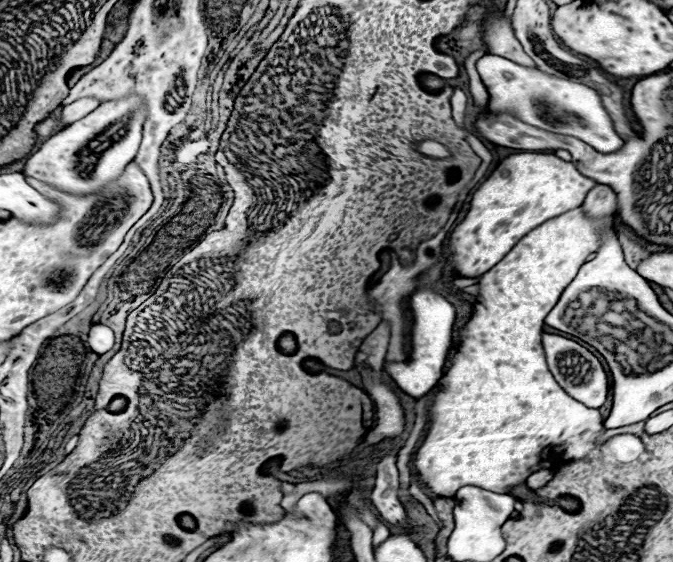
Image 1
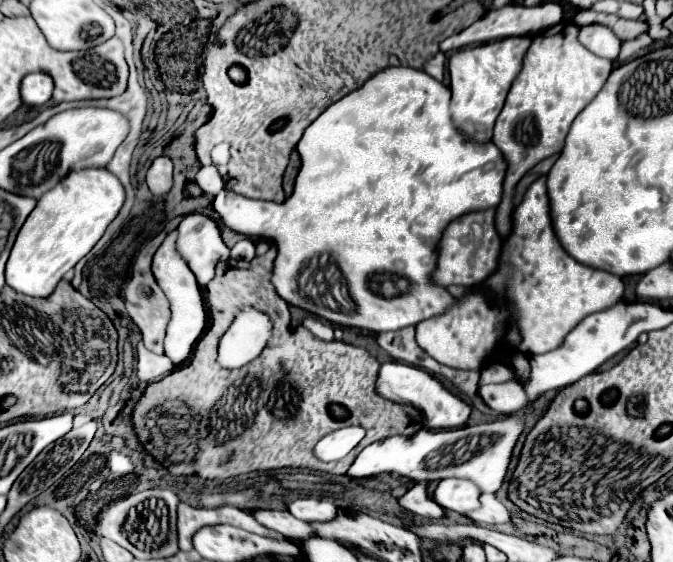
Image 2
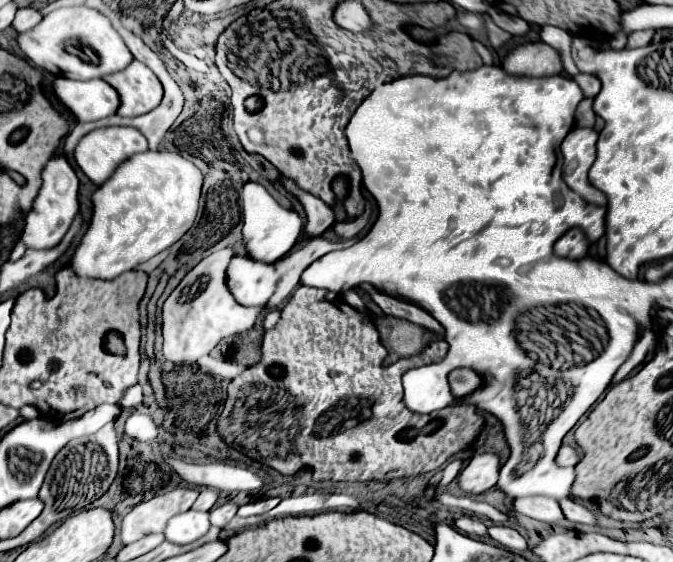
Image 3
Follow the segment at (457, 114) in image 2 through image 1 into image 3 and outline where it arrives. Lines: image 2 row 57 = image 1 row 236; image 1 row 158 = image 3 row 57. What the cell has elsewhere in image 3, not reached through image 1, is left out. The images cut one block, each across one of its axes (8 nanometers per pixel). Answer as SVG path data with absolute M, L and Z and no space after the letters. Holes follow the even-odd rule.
M542 40L524 42L512 48L502 68L510 76L560 76L564 72L560 52Z

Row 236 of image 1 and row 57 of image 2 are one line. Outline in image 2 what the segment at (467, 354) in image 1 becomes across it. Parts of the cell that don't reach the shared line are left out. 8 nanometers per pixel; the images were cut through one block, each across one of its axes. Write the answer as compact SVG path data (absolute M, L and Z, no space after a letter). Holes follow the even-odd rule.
M562 20L532 38L532 44L522 60L522 70L514 78L504 108L496 118L492 142L500 148L508 162L504 198L496 208L496 230L502 238L506 238L512 228L510 216L514 210L512 194L516 182L534 164L562 150L570 124L600 92L608 74L612 72L612 62L584 48L578 42L578 32L580 28L574 22Z

